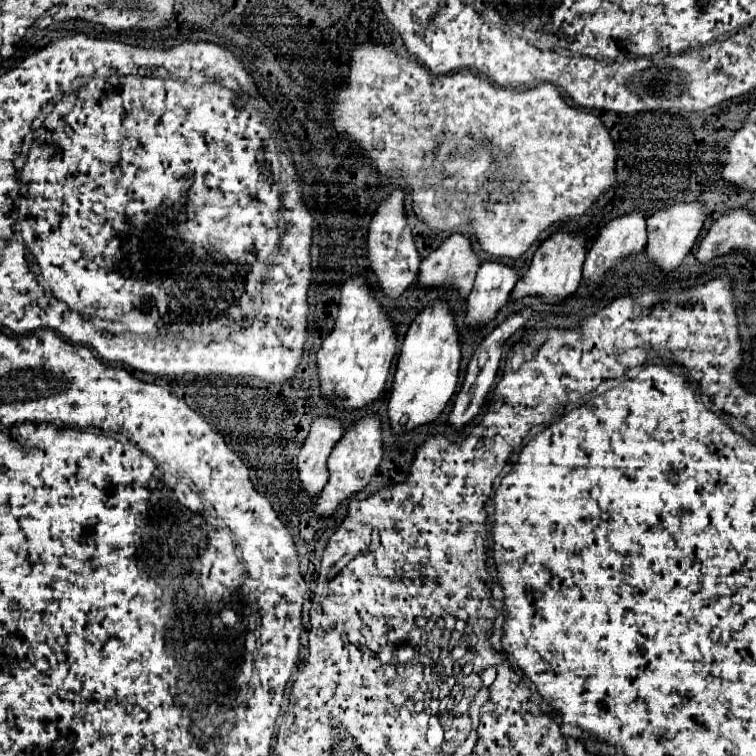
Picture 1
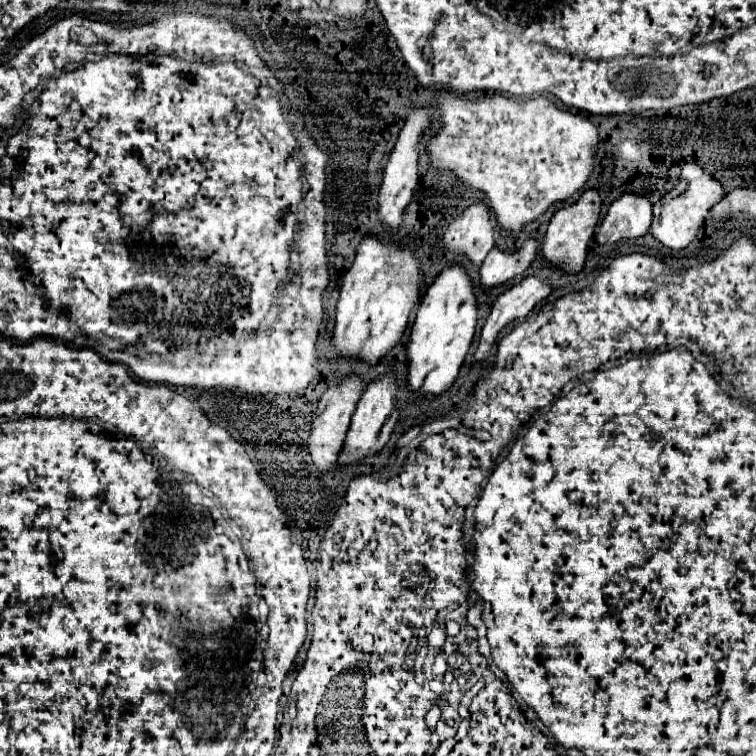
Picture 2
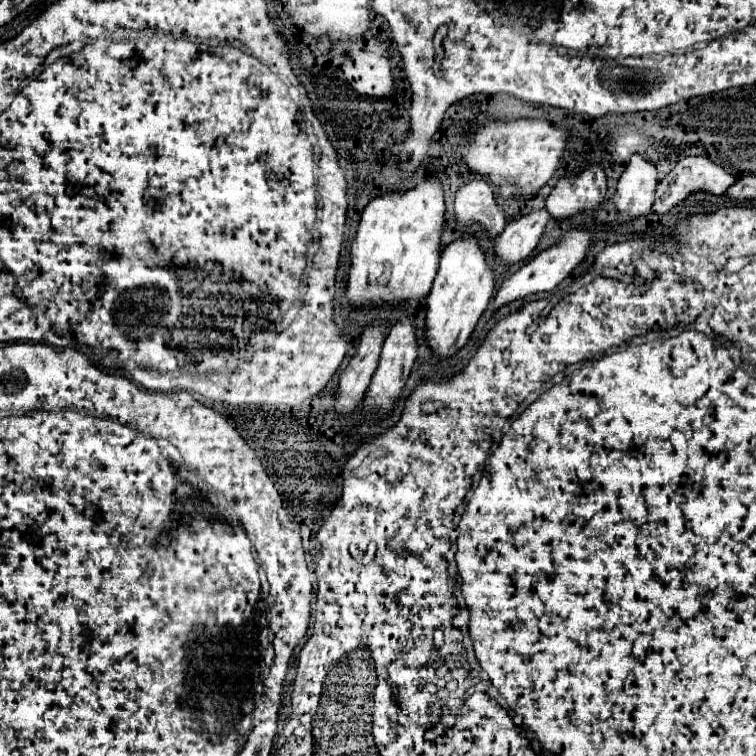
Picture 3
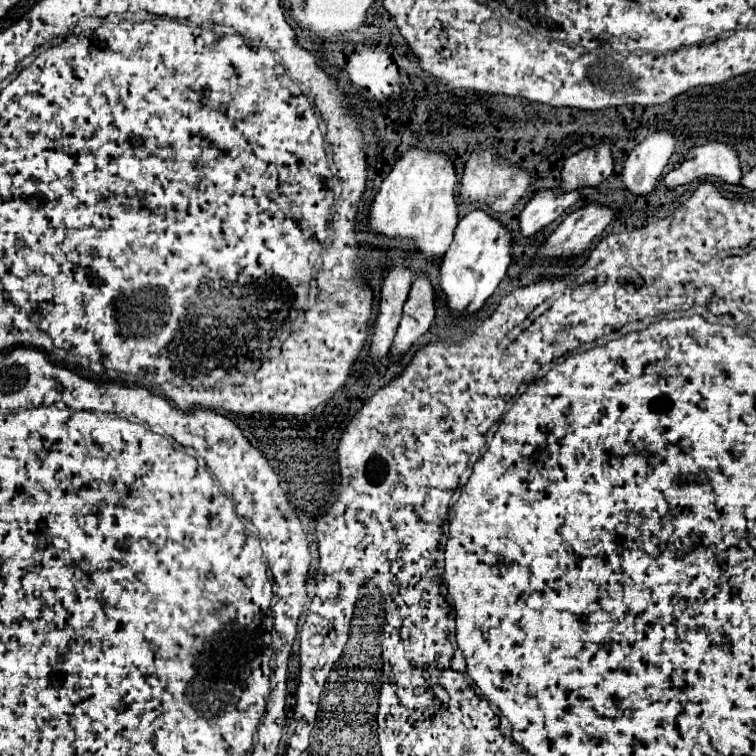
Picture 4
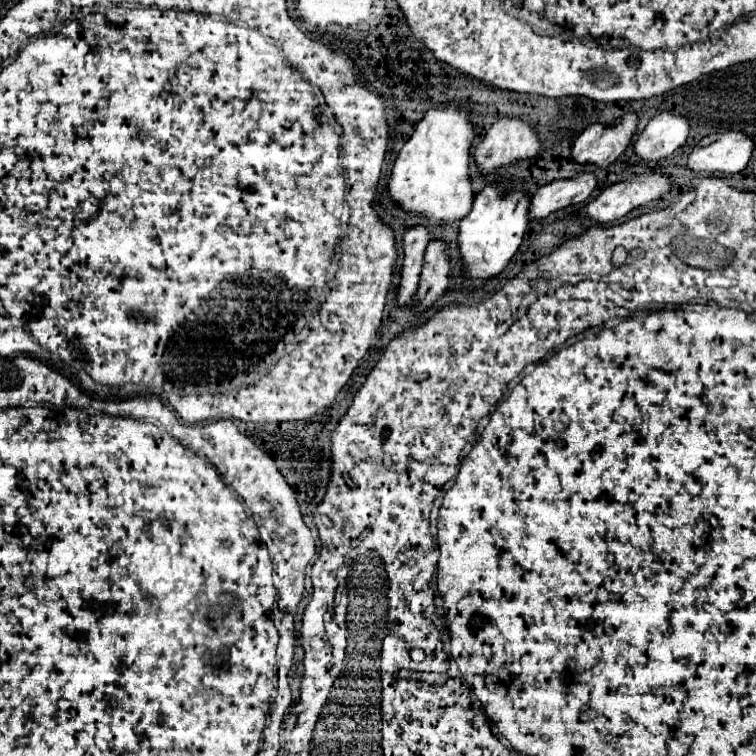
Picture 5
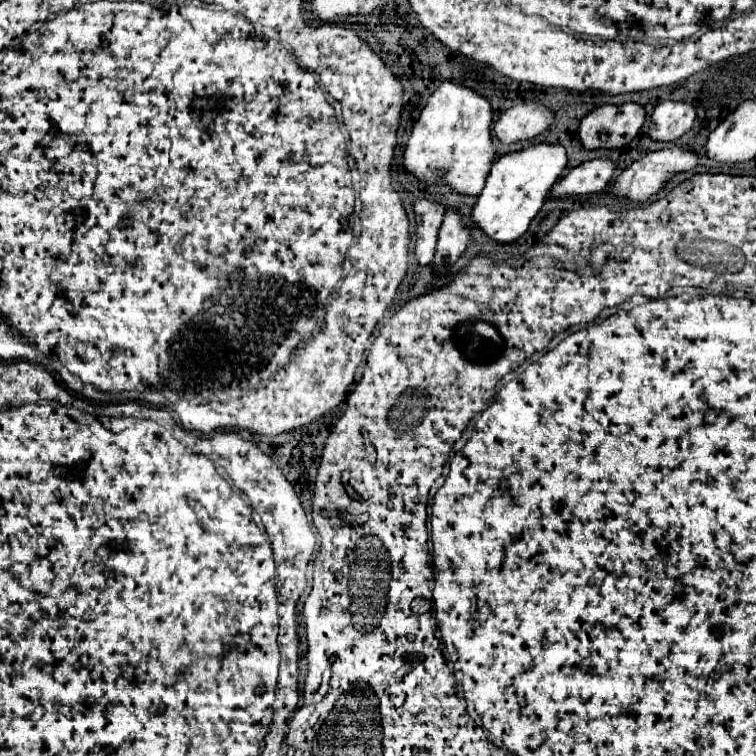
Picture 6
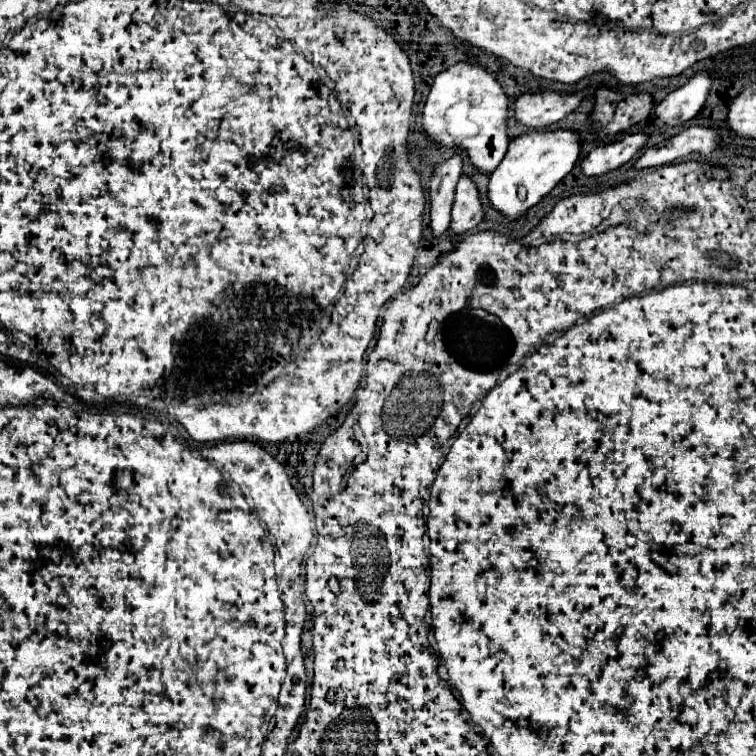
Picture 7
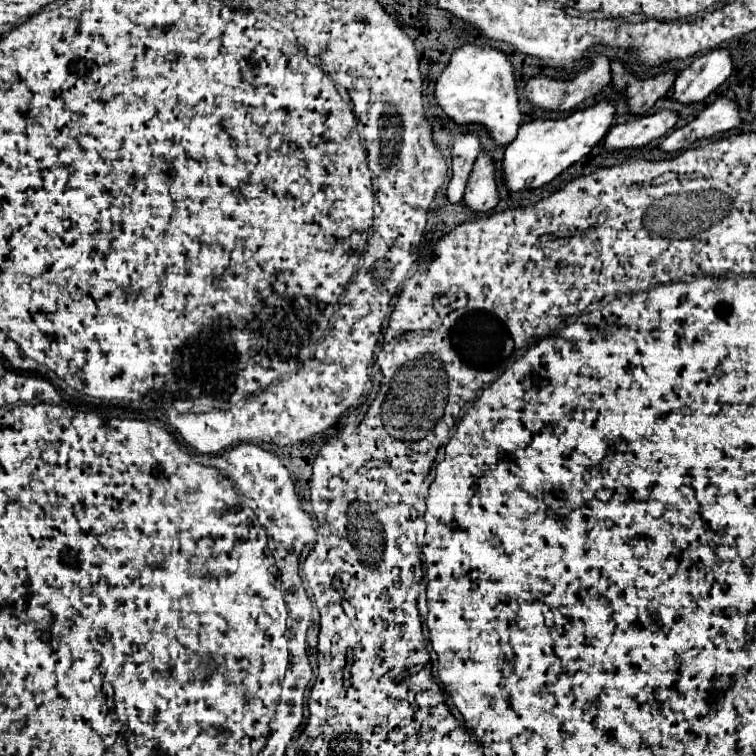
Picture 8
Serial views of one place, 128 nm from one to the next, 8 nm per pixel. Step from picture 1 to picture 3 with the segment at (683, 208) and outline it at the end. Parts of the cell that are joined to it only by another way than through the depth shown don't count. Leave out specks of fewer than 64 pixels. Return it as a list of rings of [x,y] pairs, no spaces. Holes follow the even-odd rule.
[[[706,156],[682,158],[670,174],[666,174],[656,188],[654,210],[664,214],[672,206],[680,204],[690,192],[710,192],[724,194],[736,178],[724,170],[724,166],[712,162]]]

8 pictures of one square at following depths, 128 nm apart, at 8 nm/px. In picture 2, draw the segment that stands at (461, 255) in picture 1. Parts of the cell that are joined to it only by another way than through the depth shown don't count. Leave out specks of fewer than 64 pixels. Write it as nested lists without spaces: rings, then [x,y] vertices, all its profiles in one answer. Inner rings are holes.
[[[478,200],[450,222],[442,244],[446,250],[466,254],[476,266],[480,266],[486,254],[492,250],[494,240],[496,230],[492,224],[492,212],[484,200]]]

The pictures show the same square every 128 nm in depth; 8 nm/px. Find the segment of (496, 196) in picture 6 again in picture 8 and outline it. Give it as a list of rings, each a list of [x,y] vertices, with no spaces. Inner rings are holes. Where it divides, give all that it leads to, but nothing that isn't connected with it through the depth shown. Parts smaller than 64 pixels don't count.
[[[602,100],[584,110],[562,114],[560,118],[538,118],[522,124],[518,136],[512,140],[512,144],[508,144],[502,160],[506,186],[512,192],[520,192],[552,182],[562,170],[586,156],[606,136],[614,116],[616,104],[610,100]]]

